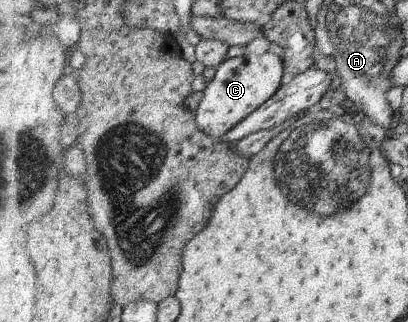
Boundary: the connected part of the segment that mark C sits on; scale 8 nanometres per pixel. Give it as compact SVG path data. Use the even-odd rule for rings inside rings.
M247 52L242 57L226 60L218 68L217 76L205 89L205 98L196 115L203 132L218 139L229 135L247 117L250 117L279 90L283 66L276 54Z

